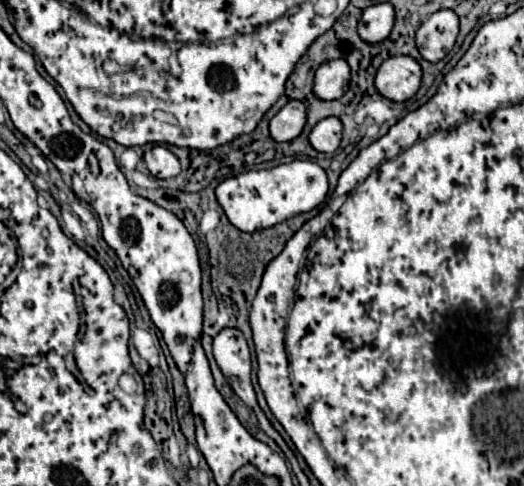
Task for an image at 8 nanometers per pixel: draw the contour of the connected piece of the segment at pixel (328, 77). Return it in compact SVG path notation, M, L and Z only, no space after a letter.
M330 60L324 62L314 74L314 88L312 92L320 100L338 100L348 88L350 68L346 60Z

